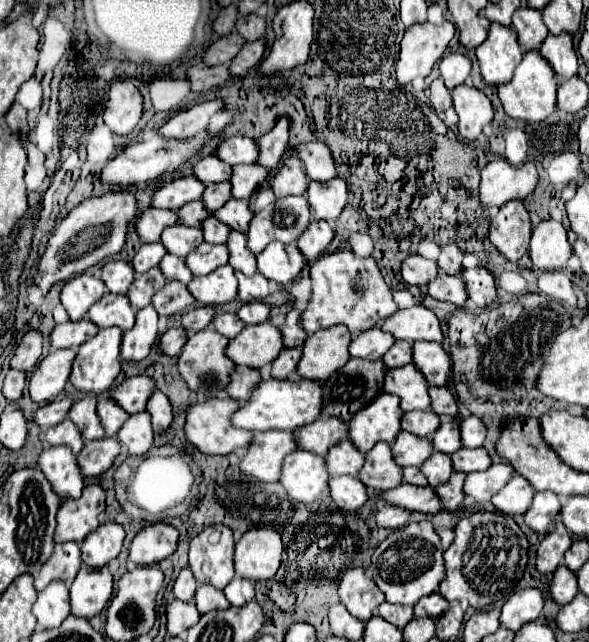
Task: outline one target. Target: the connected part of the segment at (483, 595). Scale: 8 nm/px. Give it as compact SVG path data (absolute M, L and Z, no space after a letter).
M486 511L472 515L480 515L480 523L476 517L460 519L456 539L444 553L446 579L440 583L440 593L448 601L468 601L470 607L482 611L506 601L516 591L528 559L528 541L510 515Z

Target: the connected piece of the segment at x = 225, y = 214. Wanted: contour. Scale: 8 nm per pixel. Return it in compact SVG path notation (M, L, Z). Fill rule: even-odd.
M230 199L224 203L224 207L220 207L214 213L216 219L220 219L222 223L230 225L232 229L240 231L240 233L248 233L248 225L252 219L252 211L250 211L250 203L244 199Z

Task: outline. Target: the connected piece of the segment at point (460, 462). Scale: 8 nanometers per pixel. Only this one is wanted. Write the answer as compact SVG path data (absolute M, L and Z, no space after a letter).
M462 447L456 453L452 453L452 463L454 463L454 471L472 473L472 471L488 469L492 465L492 459L484 447L476 447L476 449Z

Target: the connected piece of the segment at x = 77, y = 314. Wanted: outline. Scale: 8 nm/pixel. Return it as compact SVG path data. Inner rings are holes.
M80 273L64 283L62 289L62 305L66 307L72 321L80 321L86 317L88 309L106 293L104 281L90 273Z

